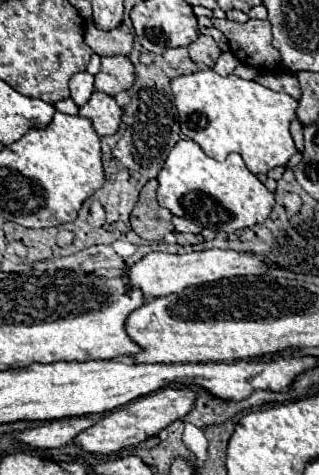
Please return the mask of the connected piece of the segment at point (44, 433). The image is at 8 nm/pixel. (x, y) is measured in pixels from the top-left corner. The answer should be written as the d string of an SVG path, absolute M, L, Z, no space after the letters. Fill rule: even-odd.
M69 417L69 419L57 419L47 421L37 429L27 429L19 435L19 441L39 447L39 449L53 449L63 447L75 439L75 435L83 433L87 427L93 427L95 421L89 417Z

